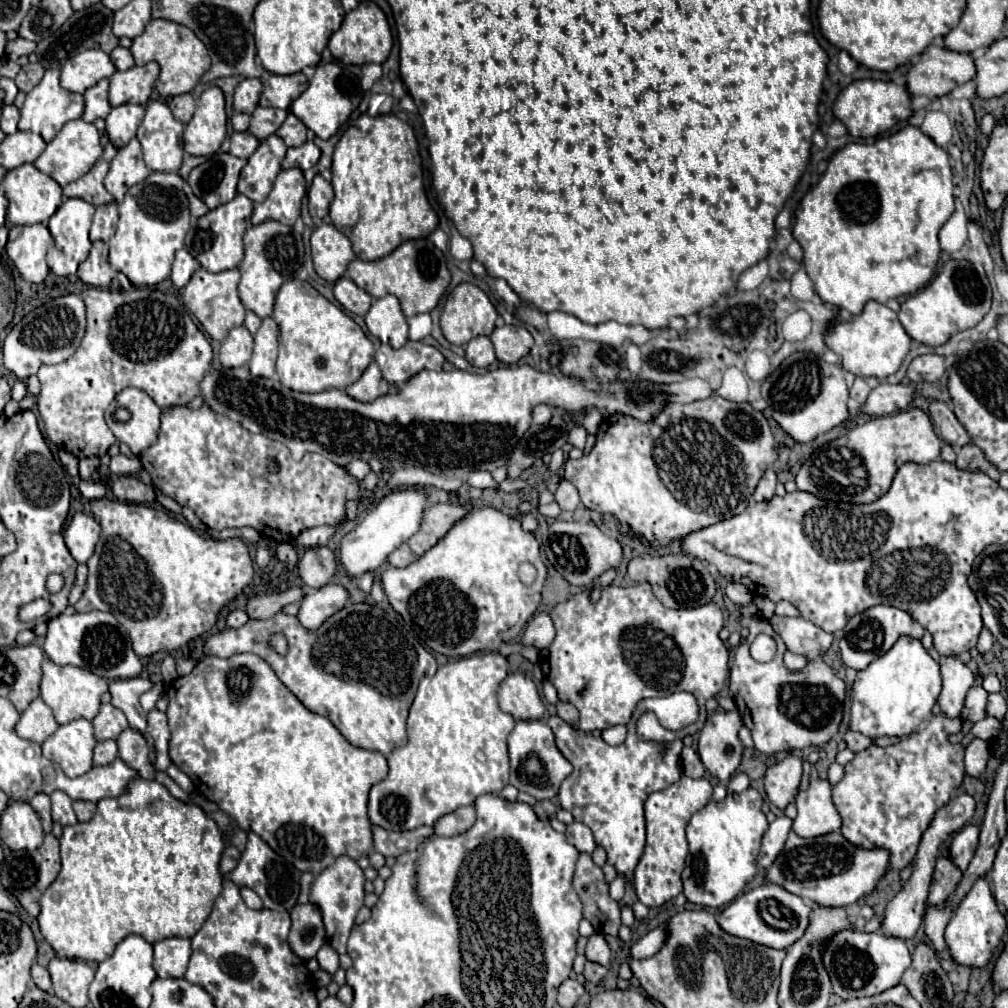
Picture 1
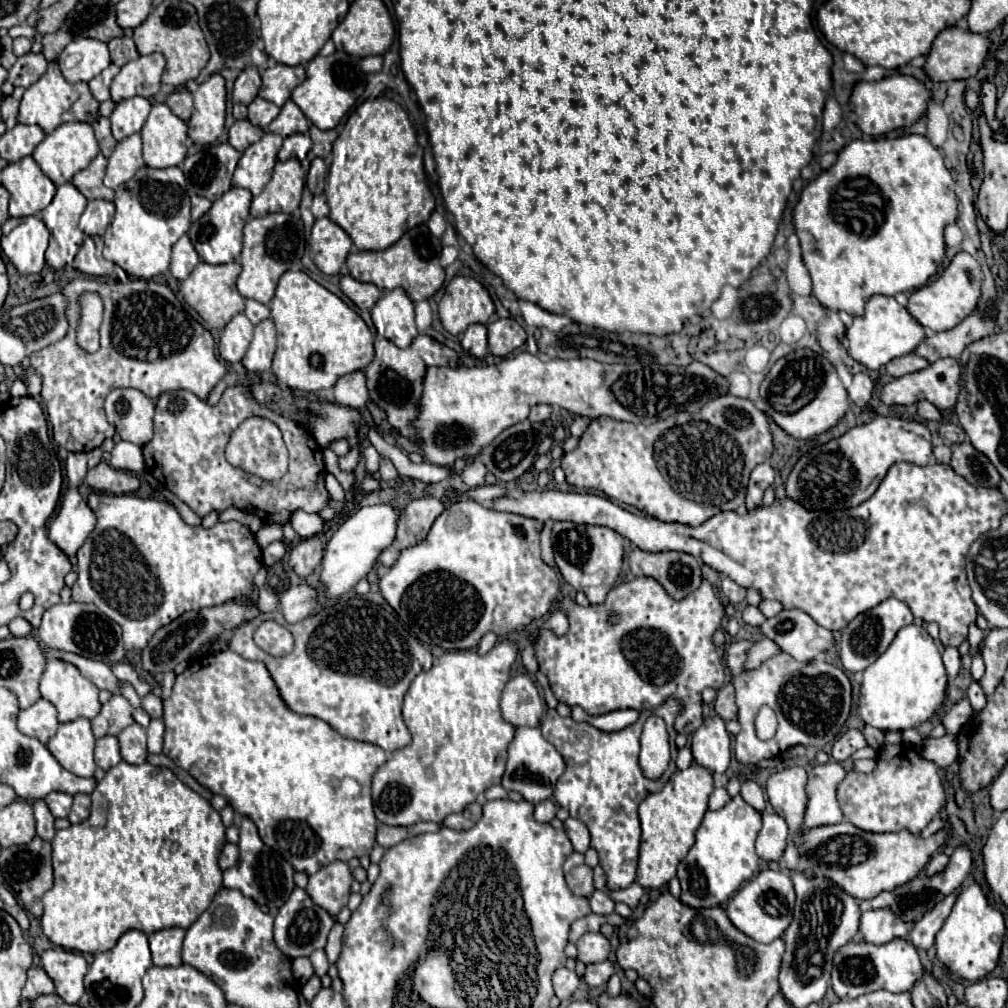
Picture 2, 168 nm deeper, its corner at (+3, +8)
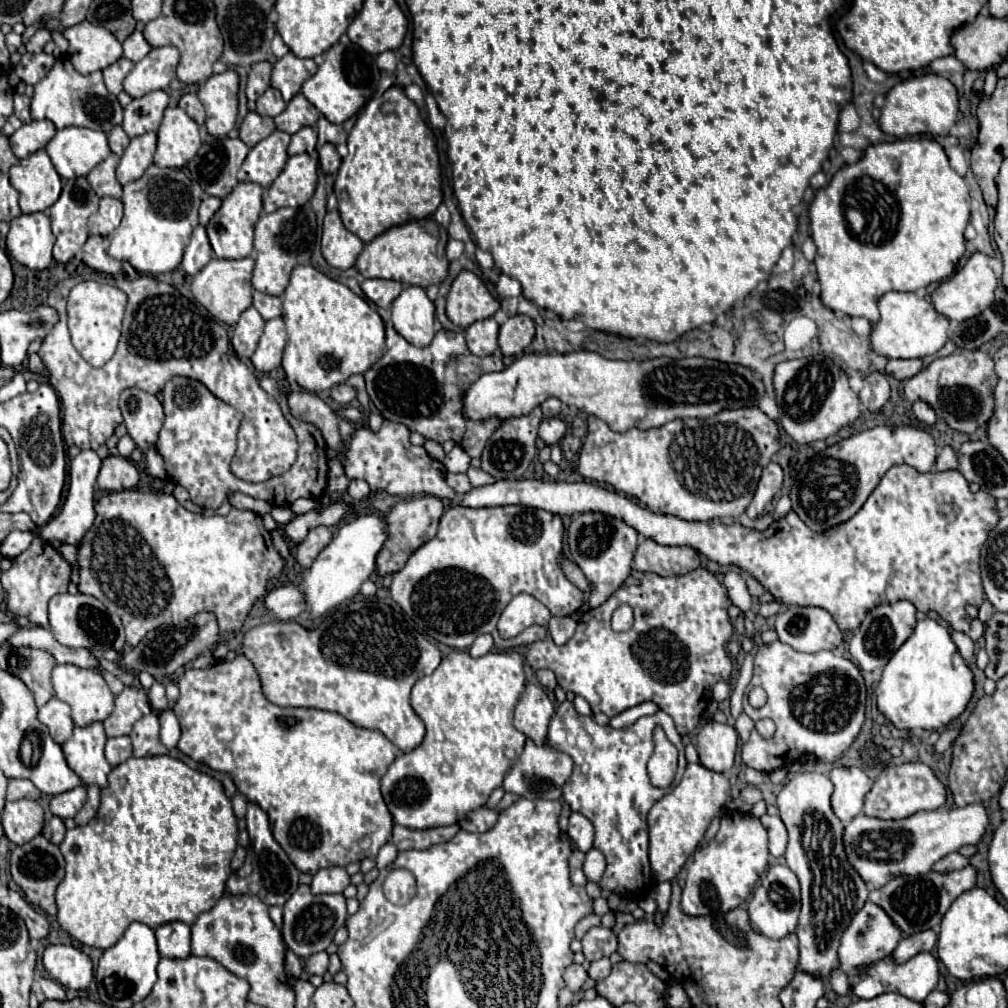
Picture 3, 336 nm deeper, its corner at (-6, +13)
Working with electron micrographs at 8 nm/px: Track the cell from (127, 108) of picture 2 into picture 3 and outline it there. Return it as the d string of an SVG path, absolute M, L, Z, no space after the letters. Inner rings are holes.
M151 91L139 99L133 99L125 107L123 129L129 137L137 137L149 131L157 131L163 119L163 111L167 109L171 97L165 91Z

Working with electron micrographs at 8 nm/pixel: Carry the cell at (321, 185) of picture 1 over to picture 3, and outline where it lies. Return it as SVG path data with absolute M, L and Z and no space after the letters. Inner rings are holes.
M325 143L319 149L319 163L321 163L321 169L325 173L337 173L337 169L341 165L341 155L335 151L335 145Z

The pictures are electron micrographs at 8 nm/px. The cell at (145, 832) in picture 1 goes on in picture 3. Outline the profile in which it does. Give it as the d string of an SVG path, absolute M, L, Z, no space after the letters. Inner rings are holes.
M159 755L159 757L131 757L125 763L113 767L113 771L109 773L109 787L101 791L101 807L99 807L99 817L95 815L93 821L89 821L83 827L75 827L69 829L63 843L59 845L61 853L67 861L65 867L65 879L61 881L61 885L57 887L57 921L59 925L77 941L97 947L97 949L109 949L113 947L113 943L117 943L117 939L121 939L121 935L125 933L125 929L133 923L145 923L151 929L157 929L159 925L171 923L171 921L181 921L187 925L193 925L197 921L197 917L205 911L209 911L225 893L225 881L231 875L231 857L237 849L237 817L233 815L233 807L231 807L231 799L225 795L223 785L201 771L195 771L191 767L187 767L183 761L173 759L169 755Z

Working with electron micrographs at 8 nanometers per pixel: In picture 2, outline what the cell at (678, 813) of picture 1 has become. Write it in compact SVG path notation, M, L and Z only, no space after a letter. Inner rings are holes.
M698 764L688 770L678 770L660 792L648 794L638 806L638 816L642 822L642 842L640 842L638 872L636 882L644 890L656 890L668 884L676 876L678 862L686 856L688 848L694 844L694 830L700 826L704 812L708 810L708 796L714 788L712 774Z

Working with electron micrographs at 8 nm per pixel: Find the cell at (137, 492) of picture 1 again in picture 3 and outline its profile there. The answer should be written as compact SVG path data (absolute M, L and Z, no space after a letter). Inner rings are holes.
M109 455L103 459L99 477L97 477L97 487L101 491L125 491L133 489L139 481L139 473L135 465L121 455Z

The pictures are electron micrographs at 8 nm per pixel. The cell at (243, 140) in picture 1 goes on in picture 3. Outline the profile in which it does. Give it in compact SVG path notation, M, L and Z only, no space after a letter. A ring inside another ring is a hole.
M251 111L251 113L247 113L247 117L243 119L243 123L239 127L239 137L243 143L253 147L261 139L269 137L273 131L275 131L275 123L271 117L261 117Z

